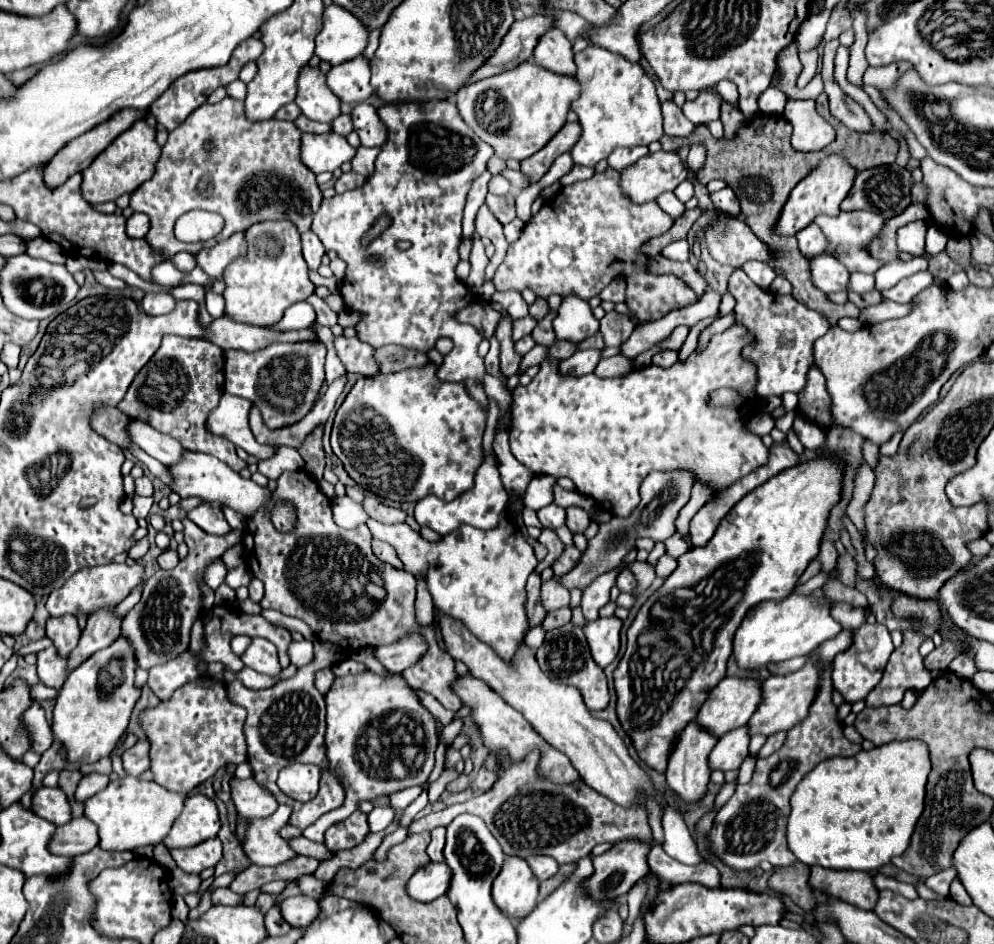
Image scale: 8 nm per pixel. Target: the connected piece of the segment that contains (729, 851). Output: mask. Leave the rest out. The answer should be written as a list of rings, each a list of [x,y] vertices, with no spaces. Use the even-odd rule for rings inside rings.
[[[820,662],[820,682],[818,682],[818,692],[816,698],[808,710],[808,716],[798,722],[796,726],[792,726],[786,732],[786,742],[782,744],[780,750],[776,750],[774,754],[770,754],[768,758],[758,758],[756,762],[756,770],[754,776],[748,784],[738,784],[736,792],[732,794],[732,798],[718,810],[716,818],[714,818],[714,826],[710,832],[710,842],[712,842],[712,852],[718,854],[728,866],[732,868],[740,868],[740,870],[750,870],[754,866],[758,866],[762,860],[768,860],[772,866],[790,866],[796,856],[790,852],[788,842],[786,842],[786,824],[788,824],[788,806],[790,806],[790,796],[794,794],[798,782],[822,760],[828,760],[832,756],[854,756],[858,754],[862,748],[860,744],[850,742],[844,736],[844,724],[838,718],[838,708],[832,702],[832,668],[828,664]]]

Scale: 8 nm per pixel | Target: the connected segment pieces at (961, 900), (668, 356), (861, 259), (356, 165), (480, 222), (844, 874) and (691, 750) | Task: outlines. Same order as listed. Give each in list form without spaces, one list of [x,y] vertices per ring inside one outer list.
[[[958,877],[954,879],[950,886],[950,897],[961,905],[964,906],[972,905],[972,900],[969,894],[966,892],[964,886],[961,884]]]
[[[658,352],[658,354],[652,358],[652,364],[660,366],[660,368],[670,368],[672,362],[676,362],[676,352]]]
[[[854,210],[854,212],[840,212],[838,216],[816,216],[814,220],[824,234],[830,240],[830,246],[840,246],[840,254],[834,254],[844,266],[848,266],[850,272],[868,272],[874,274],[882,264],[880,260],[870,258],[866,246],[868,242],[878,234],[878,230],[884,226],[884,218],[880,218],[880,214],[872,214],[868,210]]]
[[[360,146],[360,148],[356,150],[356,156],[352,158],[352,170],[356,170],[356,172],[362,174],[362,176],[368,176],[368,174],[374,170],[376,154],[378,154],[378,148]]]
[[[484,204],[478,212],[478,218],[476,218],[476,232],[484,238],[488,238],[494,246],[496,246],[496,252],[492,256],[488,266],[485,270],[485,281],[492,280],[494,274],[504,260],[504,254],[506,254],[506,248],[508,248],[508,242],[504,238],[504,226],[500,226],[498,218],[494,218],[494,214],[488,210],[488,206]]]
[[[810,866],[808,882],[812,888],[820,888],[822,892],[834,894],[834,898],[864,910],[872,910],[878,898],[872,876],[860,870],[828,870],[822,866]]]
[[[692,720],[672,750],[666,782],[688,802],[700,800],[706,792],[706,786],[710,782],[710,768],[706,758],[716,742],[718,740],[714,736],[708,736],[708,732],[700,730],[700,726],[696,726]]]

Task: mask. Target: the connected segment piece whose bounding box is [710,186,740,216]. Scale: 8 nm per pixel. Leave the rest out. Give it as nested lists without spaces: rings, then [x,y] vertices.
[[[724,188],[724,190],[720,190],[720,192],[714,192],[714,194],[710,194],[712,196],[712,202],[714,202],[714,206],[718,208],[718,210],[726,210],[728,214],[740,214],[740,202],[738,202],[738,198],[734,196],[734,192],[732,192],[732,188]]]

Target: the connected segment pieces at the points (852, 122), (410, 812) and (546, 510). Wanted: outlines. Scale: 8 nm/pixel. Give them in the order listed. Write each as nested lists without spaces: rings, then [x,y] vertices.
[[[830,40],[824,46],[822,78],[824,78],[824,92],[830,102],[830,112],[834,118],[838,118],[850,130],[868,132],[868,130],[872,130],[870,116],[864,112],[864,108],[856,100],[852,100],[848,94],[844,94],[842,88],[838,86],[838,82],[834,80],[834,58],[836,58],[838,46],[840,46],[838,40]]]
[[[422,790],[418,798],[416,798],[404,811],[401,812],[398,827],[408,827],[417,813],[420,812],[428,803],[428,790]]]
[[[556,504],[544,506],[538,510],[538,520],[542,522],[544,528],[560,528],[566,524],[566,510]]]

